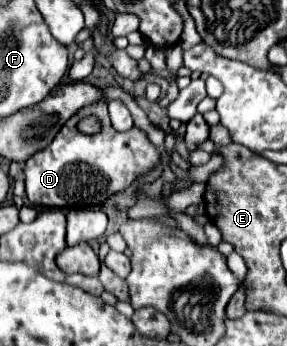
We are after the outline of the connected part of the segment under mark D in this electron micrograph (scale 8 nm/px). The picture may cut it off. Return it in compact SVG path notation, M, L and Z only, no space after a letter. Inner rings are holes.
M104 103L90 105L90 109L82 109L76 117L68 119L68 123L60 129L60 133L46 149L38 151L26 161L24 169L26 197L32 205L42 207L76 209L96 205L106 201L112 193L126 189L140 175L154 169L158 161L160 161L158 149L148 141L148 137L140 129L134 127L128 133L118 133L110 125L106 105ZM90 115L98 117L102 125L102 129L94 135L78 131L78 123Z

